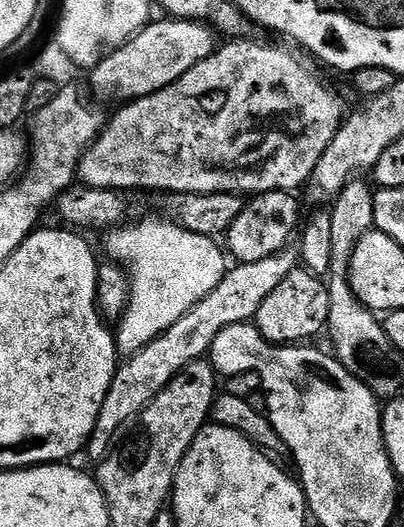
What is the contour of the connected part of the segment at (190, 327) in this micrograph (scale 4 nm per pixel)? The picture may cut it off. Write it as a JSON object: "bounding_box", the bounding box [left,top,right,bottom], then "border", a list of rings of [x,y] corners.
{"bounding_box":[86,248,298,460],"border":[[[285,248],[279,254],[266,260],[236,264],[229,269],[228,275],[210,292],[205,299],[186,312],[184,316],[163,334],[158,335],[148,346],[142,347],[117,369],[112,387],[108,390],[106,400],[100,409],[100,419],[92,437],[88,439],[86,454],[101,460],[109,454],[112,437],[127,424],[131,418],[139,419],[144,409],[150,405],[192,362],[203,359],[209,353],[214,338],[228,325],[239,322],[252,322],[258,308],[262,308],[262,300],[282,284],[282,280],[298,266],[297,251]]]}

